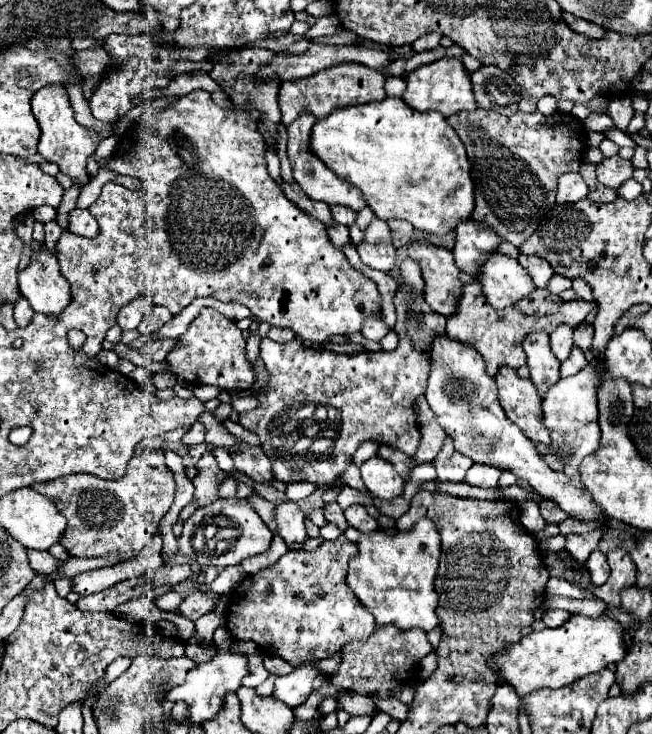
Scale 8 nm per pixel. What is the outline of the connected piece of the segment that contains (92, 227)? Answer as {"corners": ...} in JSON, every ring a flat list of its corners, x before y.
{"corners":[[73,209,69,213,69,231,81,237,95,237,99,233,99,225,97,225,97,219,93,219,89,211]]}

